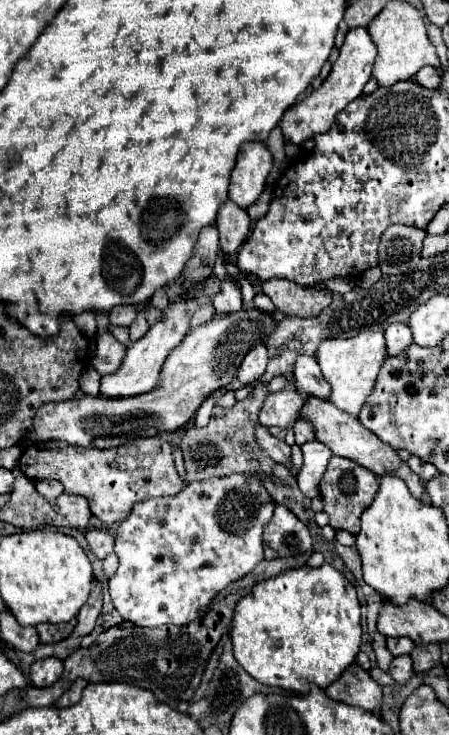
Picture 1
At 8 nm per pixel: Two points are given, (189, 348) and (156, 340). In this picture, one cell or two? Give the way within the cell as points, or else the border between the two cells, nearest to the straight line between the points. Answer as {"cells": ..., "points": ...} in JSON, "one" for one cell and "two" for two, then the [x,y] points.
{"cells":"two","points":[[144,394],[152,391],[158,384],[160,371],[168,355],[180,345],[186,338],[189,330],[191,330]]}

